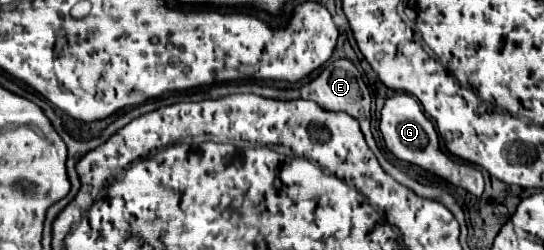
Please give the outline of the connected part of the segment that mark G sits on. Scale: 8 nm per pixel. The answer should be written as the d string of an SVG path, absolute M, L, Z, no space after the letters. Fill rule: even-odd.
M394 94L390 98L386 98L384 108L380 112L380 132L384 136L384 142L388 146L388 150L400 158L406 160L410 164L416 164L444 180L448 180L454 186L460 186L464 190L468 190L474 196L482 196L484 192L484 176L478 168L468 166L468 164L458 164L452 158L448 158L440 146L438 146L438 136L434 130L434 124L426 118L426 114L422 112L420 104L408 96L408 94Z

